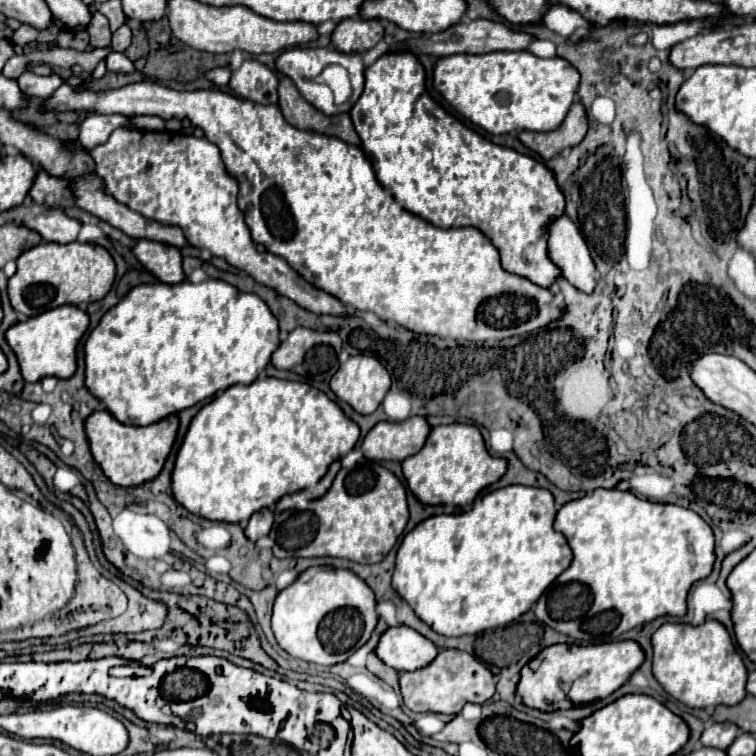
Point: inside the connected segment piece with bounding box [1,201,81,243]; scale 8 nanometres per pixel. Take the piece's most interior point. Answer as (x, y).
(53, 224)

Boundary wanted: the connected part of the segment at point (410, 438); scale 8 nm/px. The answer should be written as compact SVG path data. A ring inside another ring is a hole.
M419 415L399 423L383 421L367 433L361 449L371 461L403 461L425 445L429 433L431 425Z

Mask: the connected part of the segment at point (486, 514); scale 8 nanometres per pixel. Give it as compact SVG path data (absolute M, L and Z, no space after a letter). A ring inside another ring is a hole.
M509 485L497 491L491 491L483 497L479 497L465 513L459 515L435 515L429 517L425 521L421 521L413 531L409 531L397 551L397 561L395 561L395 573L393 573L393 589L411 605L411 609L417 613L417 617L421 621L425 621L433 631L445 635L445 637L459 637L459 635L477 635L483 633L487 629L495 629L501 625L507 625L511 621L515 621L517 617L521 617L523 613L527 613L543 595L543 591L571 565L573 559L573 551L567 545L567 539L553 531L553 521L555 521L555 503L553 503L553 495L547 489L541 487L527 487L527 485Z

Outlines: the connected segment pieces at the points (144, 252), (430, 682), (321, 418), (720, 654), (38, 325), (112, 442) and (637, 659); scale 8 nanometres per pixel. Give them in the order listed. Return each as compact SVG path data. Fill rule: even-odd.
M137 239L133 253L141 265L157 275L163 283L175 285L185 279L181 269L181 253L177 247L149 239Z
M439 649L439 655L425 669L401 673L405 705L415 713L459 713L465 703L485 703L495 693L493 673L473 655L459 649Z
M257 379L251 385L233 385L211 399L191 421L173 469L173 495L191 513L223 523L247 521L255 511L273 507L283 495L315 485L333 461L343 459L359 441L359 425L323 391L283 379Z
M711 619L699 627L661 625L653 635L653 675L671 697L693 709L737 705L747 695L747 667L741 655L737 655L727 629Z
M63 305L31 317L25 323L13 325L13 329L9 329L7 333L7 341L17 355L23 379L33 383L49 375L57 379L69 379L77 369L77 345L87 327L89 315L77 305Z
M95 411L89 415L89 421L85 423L85 431L91 443L91 453L95 461L101 465L103 473L121 487L135 487L145 481L155 479L175 443L179 429L179 417L169 415L161 419L159 423L147 425L147 427L133 427L133 425L123 425L119 423L109 411Z
M635 641L595 644L555 644L543 649L525 669L521 671L521 681L517 693L527 707L539 711L557 711L585 705L597 699L605 699L615 693L637 667L645 661L645 653Z

